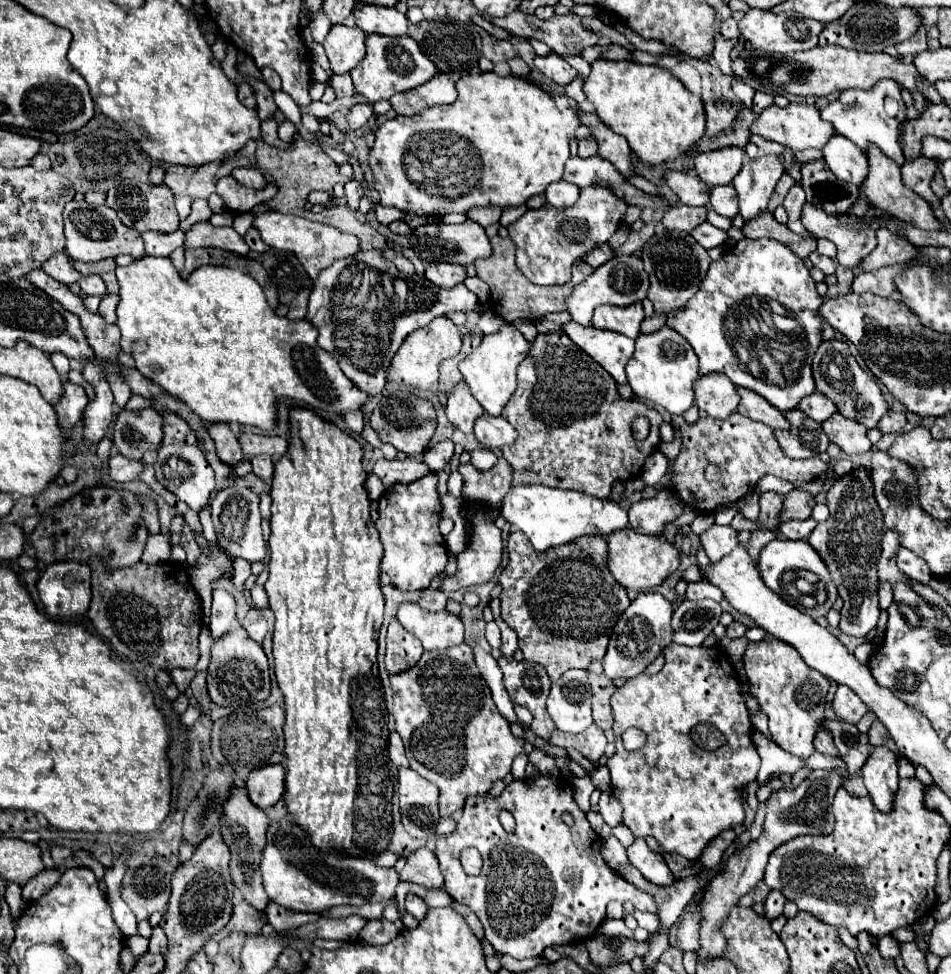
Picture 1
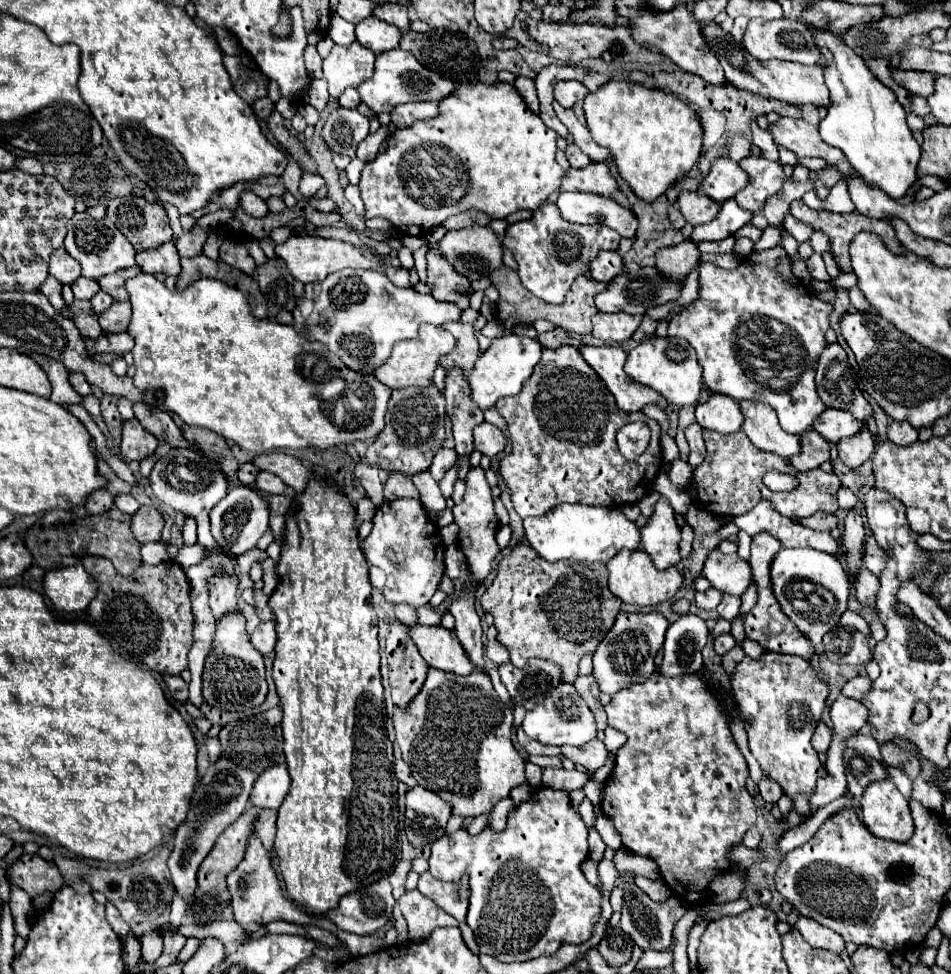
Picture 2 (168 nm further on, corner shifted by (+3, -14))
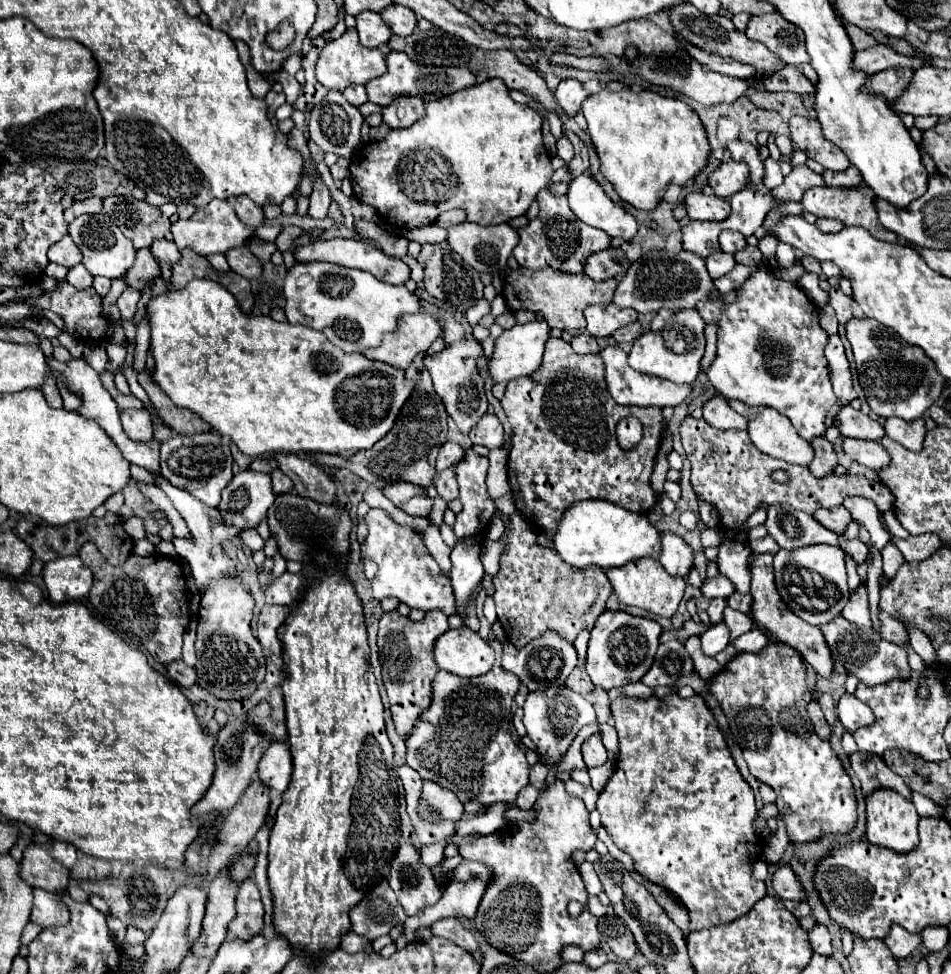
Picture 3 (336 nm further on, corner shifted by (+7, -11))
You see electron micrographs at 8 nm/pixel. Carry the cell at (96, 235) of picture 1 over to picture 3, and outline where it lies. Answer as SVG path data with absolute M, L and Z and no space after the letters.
M78 216L72 224L68 234L72 236L72 240L78 244L78 248L84 254L82 264L88 268L88 272L92 276L106 276L106 278L120 278L128 272L128 268L132 268L134 260L136 260L136 248L132 246L132 242L128 238L124 238L124 234L114 226L114 224L104 224L100 222L98 216Z

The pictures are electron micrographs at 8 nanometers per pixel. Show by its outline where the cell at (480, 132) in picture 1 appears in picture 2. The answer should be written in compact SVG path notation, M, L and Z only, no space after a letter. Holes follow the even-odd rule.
M462 83L450 97L440 101L440 115L434 119L426 119L426 121L418 121L412 127L406 129L398 129L394 131L394 135L388 139L388 145L382 153L378 153L378 157L370 163L364 165L362 169L362 177L360 177L360 193L362 193L362 201L366 205L366 219L374 219L374 217L384 217L388 219L398 231L406 233L406 235L428 235L432 227L442 225L448 217L464 213L468 209L478 209L486 215L490 215L492 219L504 219L520 209L528 209L528 211L536 211L536 207L540 207L550 193L560 189L560 179L564 175L564 169L556 163L556 131L548 129L542 119L532 113L528 109L528 105L524 103L524 99L520 97L520 93L514 89L514 85L510 83L492 83L492 85L484 85L484 83ZM460 161L466 165L466 169L460 167Z

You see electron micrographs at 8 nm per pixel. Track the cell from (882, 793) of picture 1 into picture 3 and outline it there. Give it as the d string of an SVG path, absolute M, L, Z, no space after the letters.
M888 788L874 792L866 798L866 812L868 812L868 824L866 824L866 838L874 846L890 848L894 852L912 852L918 846L918 812L910 800L904 800L902 796L896 796L896 792L888 792Z

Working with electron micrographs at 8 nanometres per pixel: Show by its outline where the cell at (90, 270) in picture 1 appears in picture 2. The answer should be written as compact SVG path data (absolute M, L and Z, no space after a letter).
M130 267L130 269L124 269L124 271L116 271L112 275L104 275L98 279L98 285L104 293L108 293L114 301L126 301L128 299L128 293L124 291L124 281L130 279L130 277L136 277L140 273L138 267Z

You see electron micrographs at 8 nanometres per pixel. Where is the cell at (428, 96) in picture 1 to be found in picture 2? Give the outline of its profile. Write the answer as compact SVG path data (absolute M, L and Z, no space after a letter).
M436 101L404 103L404 105L396 107L396 111L392 111L392 123L398 129L404 129L404 127L414 125L416 121L432 119L432 117L438 117L438 115L440 115L440 109L438 109L438 103Z

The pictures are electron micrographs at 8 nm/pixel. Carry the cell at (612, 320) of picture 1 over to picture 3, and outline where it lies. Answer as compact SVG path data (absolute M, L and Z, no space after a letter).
M596 304L596 306L588 306L586 312L586 330L592 336L610 336L614 330L636 322L638 312L632 308L618 308L616 304Z

